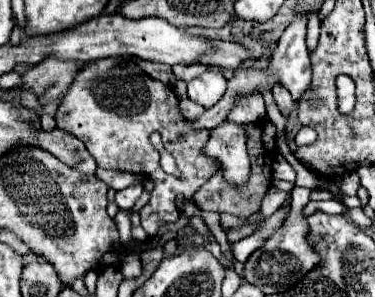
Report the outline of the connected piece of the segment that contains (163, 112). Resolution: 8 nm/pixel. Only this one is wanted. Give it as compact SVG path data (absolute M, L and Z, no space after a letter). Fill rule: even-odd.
M105 57L85 63L75 75L69 91L63 95L55 121L59 129L67 129L85 143L101 169L129 171L153 179L155 189L151 199L139 211L141 227L151 239L157 237L163 223L175 223L179 219L175 197L179 193L193 197L193 193L213 173L217 173L217 163L203 155L203 145L209 139L209 131L191 129L191 125L187 125L189 121L179 113L179 99L175 91L169 85L141 73L139 65L135 65L129 57ZM155 131L161 135L163 147L175 157L179 177L167 175L161 169L159 151L149 141Z

